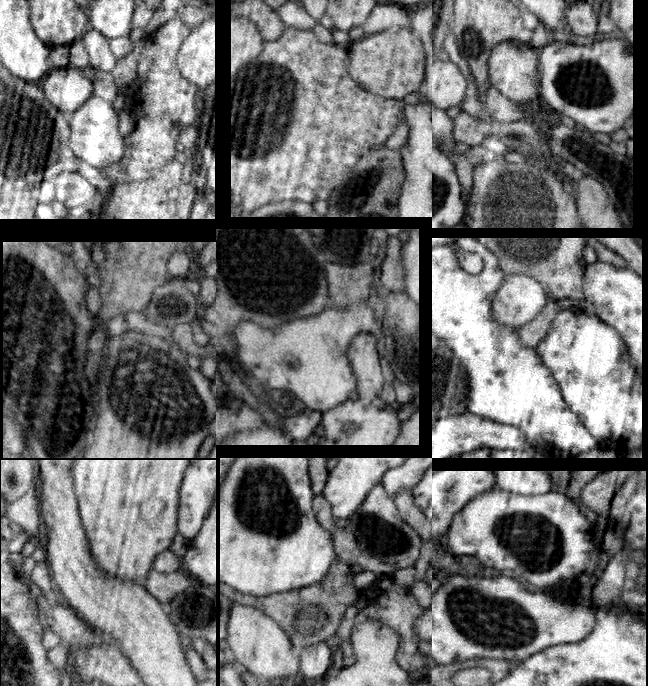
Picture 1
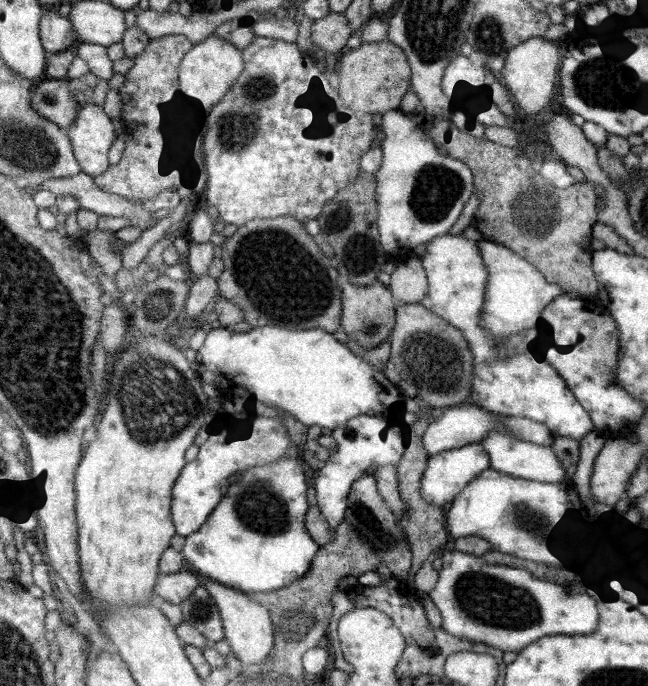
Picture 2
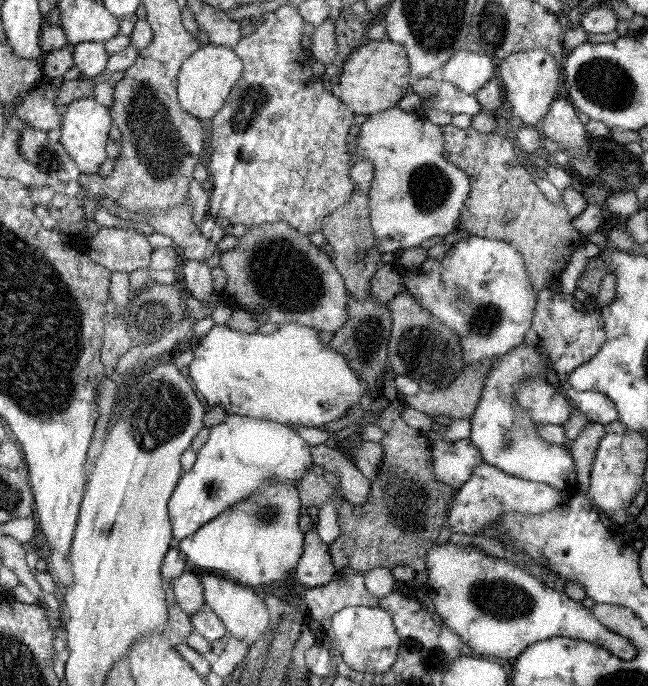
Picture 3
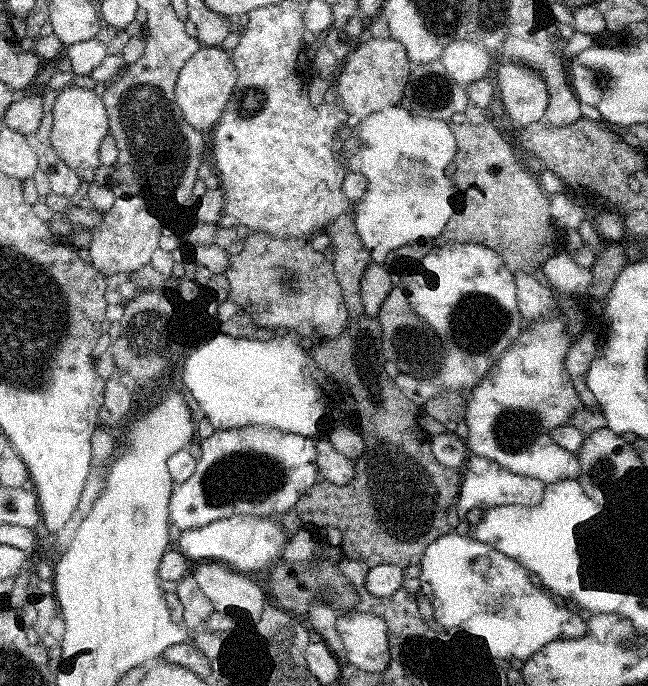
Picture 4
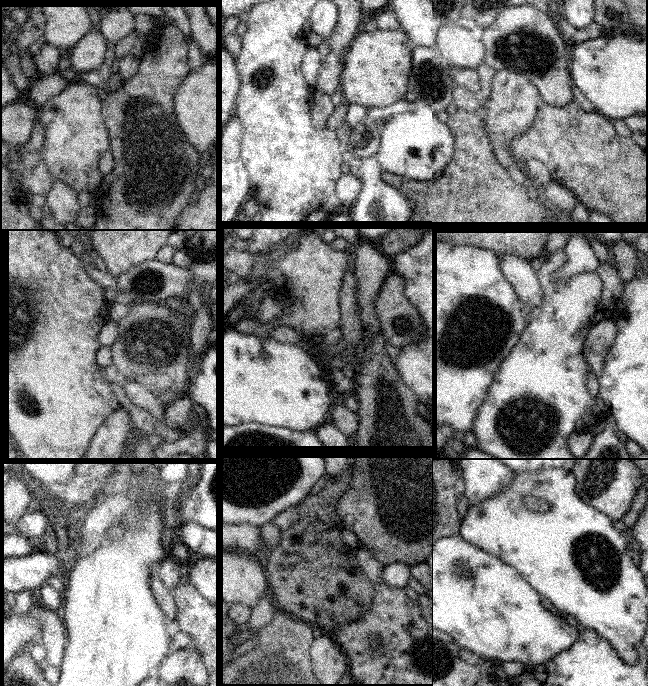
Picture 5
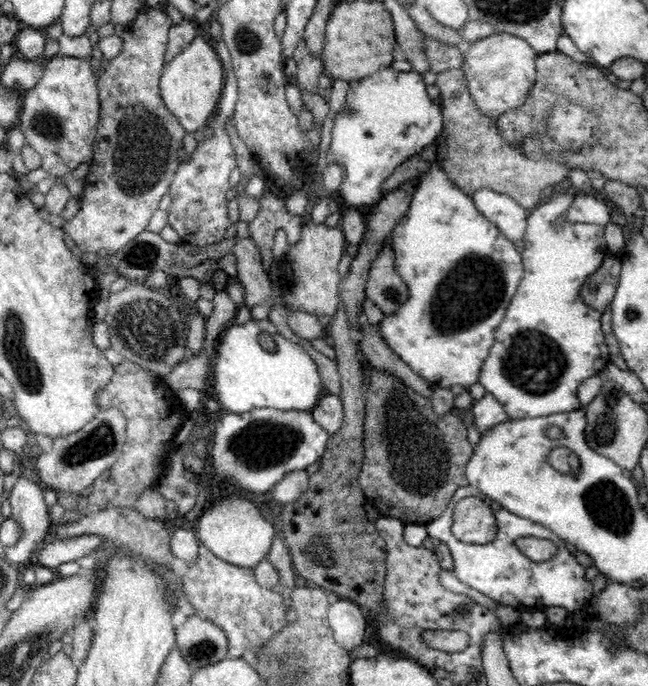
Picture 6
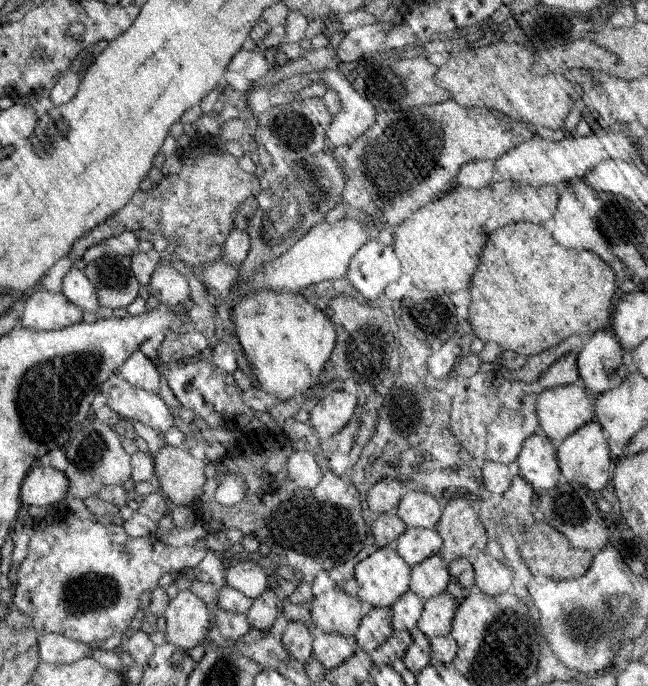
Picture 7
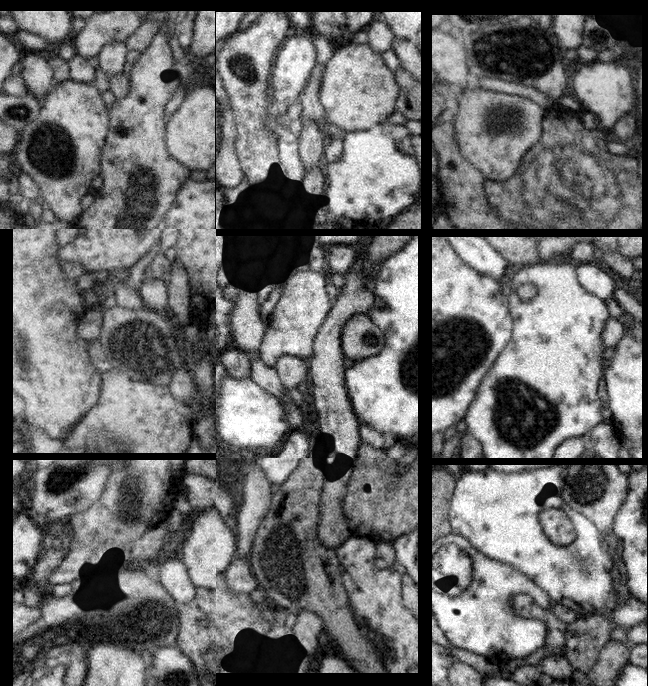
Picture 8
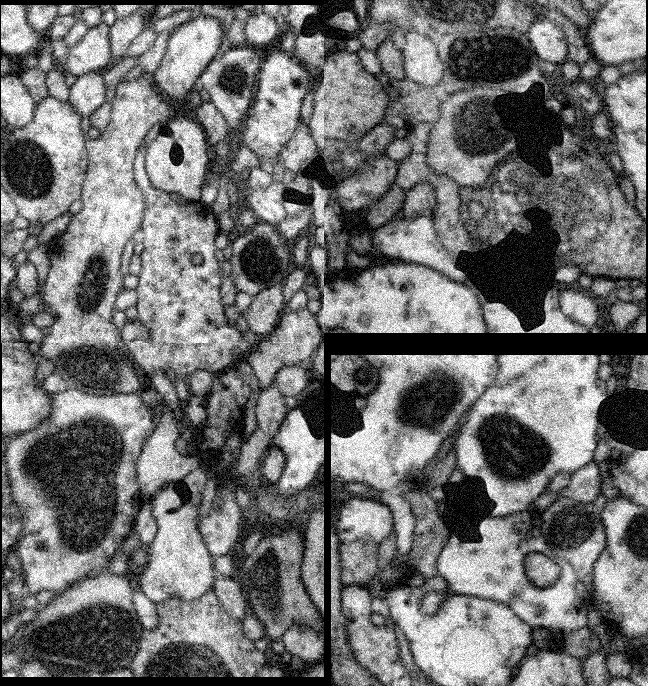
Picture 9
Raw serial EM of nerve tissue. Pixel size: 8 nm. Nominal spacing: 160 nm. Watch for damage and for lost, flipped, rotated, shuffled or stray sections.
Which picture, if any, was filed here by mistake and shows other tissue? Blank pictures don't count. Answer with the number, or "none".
7

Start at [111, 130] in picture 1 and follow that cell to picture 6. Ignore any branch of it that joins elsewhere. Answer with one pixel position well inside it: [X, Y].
[59, 118]

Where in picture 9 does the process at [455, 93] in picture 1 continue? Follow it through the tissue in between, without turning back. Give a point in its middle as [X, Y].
[422, 68]

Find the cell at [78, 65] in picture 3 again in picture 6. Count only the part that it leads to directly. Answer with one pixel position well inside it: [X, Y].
[75, 18]

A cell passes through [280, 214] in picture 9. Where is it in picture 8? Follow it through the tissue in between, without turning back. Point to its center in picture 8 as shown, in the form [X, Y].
[244, 64]

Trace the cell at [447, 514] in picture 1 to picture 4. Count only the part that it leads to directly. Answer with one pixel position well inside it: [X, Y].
[452, 452]

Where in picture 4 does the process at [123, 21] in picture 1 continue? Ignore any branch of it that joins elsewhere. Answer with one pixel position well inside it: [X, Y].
[71, 19]

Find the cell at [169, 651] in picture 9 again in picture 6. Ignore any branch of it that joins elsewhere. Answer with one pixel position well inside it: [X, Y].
[250, 614]

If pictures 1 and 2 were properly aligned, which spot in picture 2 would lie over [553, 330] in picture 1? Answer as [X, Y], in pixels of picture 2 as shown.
[560, 321]

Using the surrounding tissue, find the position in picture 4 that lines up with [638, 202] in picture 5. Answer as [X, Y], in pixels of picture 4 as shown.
[641, 209]

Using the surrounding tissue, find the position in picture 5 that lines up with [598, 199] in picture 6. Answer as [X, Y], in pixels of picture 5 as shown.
[604, 255]

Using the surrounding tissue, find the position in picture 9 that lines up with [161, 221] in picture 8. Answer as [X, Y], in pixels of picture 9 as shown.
[138, 244]

